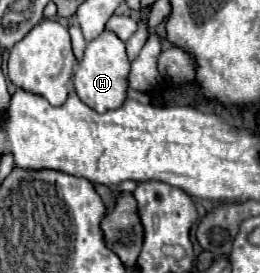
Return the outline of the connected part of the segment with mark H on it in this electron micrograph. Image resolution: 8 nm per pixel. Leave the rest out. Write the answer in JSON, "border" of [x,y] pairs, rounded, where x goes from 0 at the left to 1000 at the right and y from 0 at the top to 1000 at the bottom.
{"border":[[[408,106],[331,165],[323,216],[315,231],[300,231],[277,297],[300,355],[315,355],[315,370],[331,370],[331,385],[346,385],[362,407],[392,414],[446,399],[454,385],[477,377],[492,326],[492,267],[500,267],[500,223],[485,201],[485,165],[477,150],[454,143],[446,121]]]}

